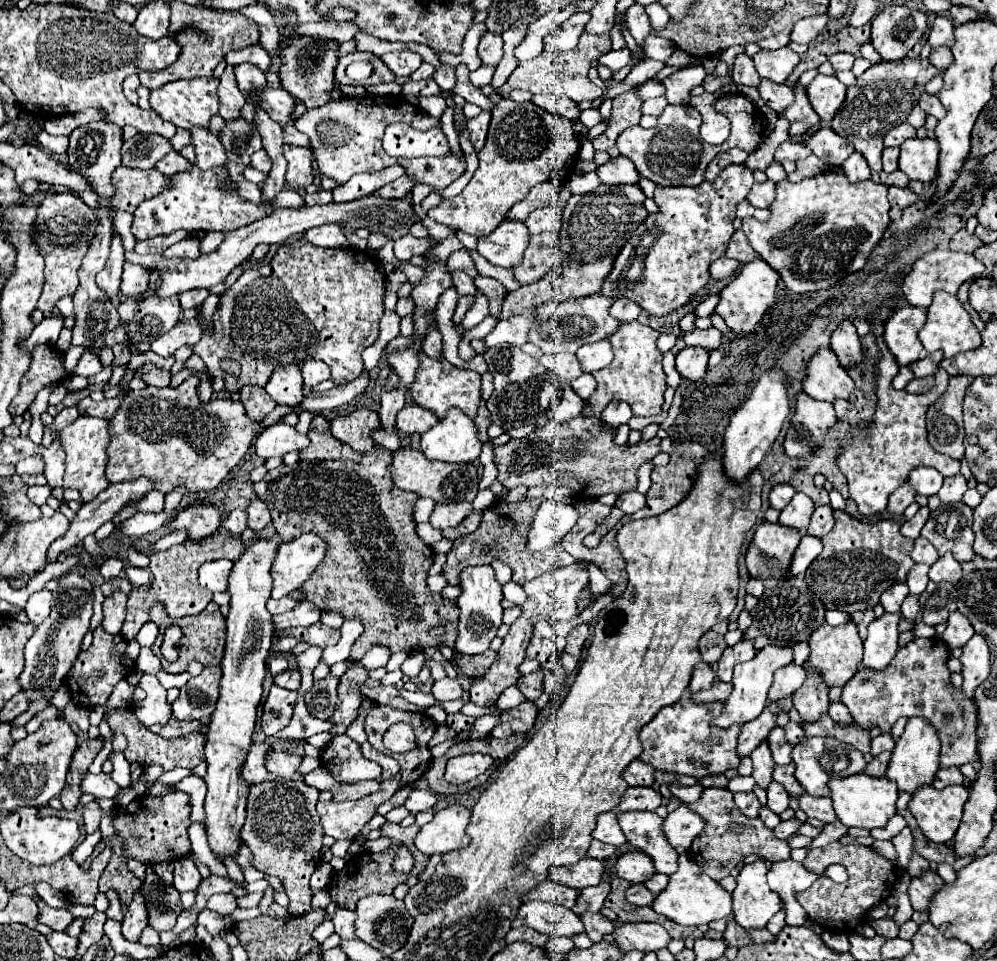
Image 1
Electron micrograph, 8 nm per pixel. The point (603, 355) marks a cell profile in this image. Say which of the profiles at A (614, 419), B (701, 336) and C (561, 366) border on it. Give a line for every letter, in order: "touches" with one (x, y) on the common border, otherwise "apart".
A: apart
B: apart
C: touches (579, 362)

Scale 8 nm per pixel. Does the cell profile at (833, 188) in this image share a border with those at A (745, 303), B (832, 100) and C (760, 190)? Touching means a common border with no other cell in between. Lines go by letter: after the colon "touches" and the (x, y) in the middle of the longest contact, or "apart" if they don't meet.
A: touches (772, 267)
B: apart
C: touches (774, 198)

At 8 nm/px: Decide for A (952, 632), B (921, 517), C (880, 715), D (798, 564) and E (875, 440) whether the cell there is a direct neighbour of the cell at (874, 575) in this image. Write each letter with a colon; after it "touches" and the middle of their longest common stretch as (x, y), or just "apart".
A: apart
B: touches (902, 534)
C: apart
D: touches (815, 557)
E: touches (870, 519)

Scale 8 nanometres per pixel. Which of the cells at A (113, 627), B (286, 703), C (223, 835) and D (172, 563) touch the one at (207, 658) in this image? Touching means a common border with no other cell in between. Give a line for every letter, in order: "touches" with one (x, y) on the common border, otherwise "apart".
A: apart
B: apart
C: touches (225, 640)
D: touches (170, 614)

